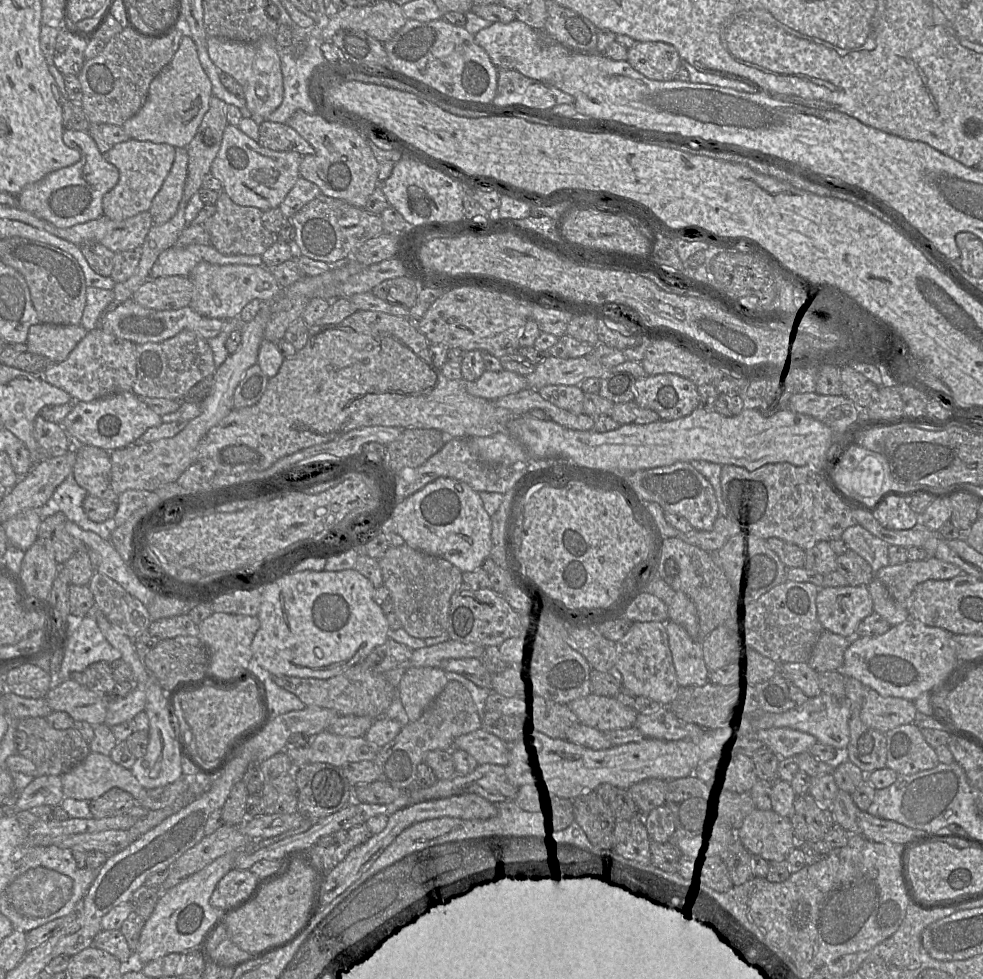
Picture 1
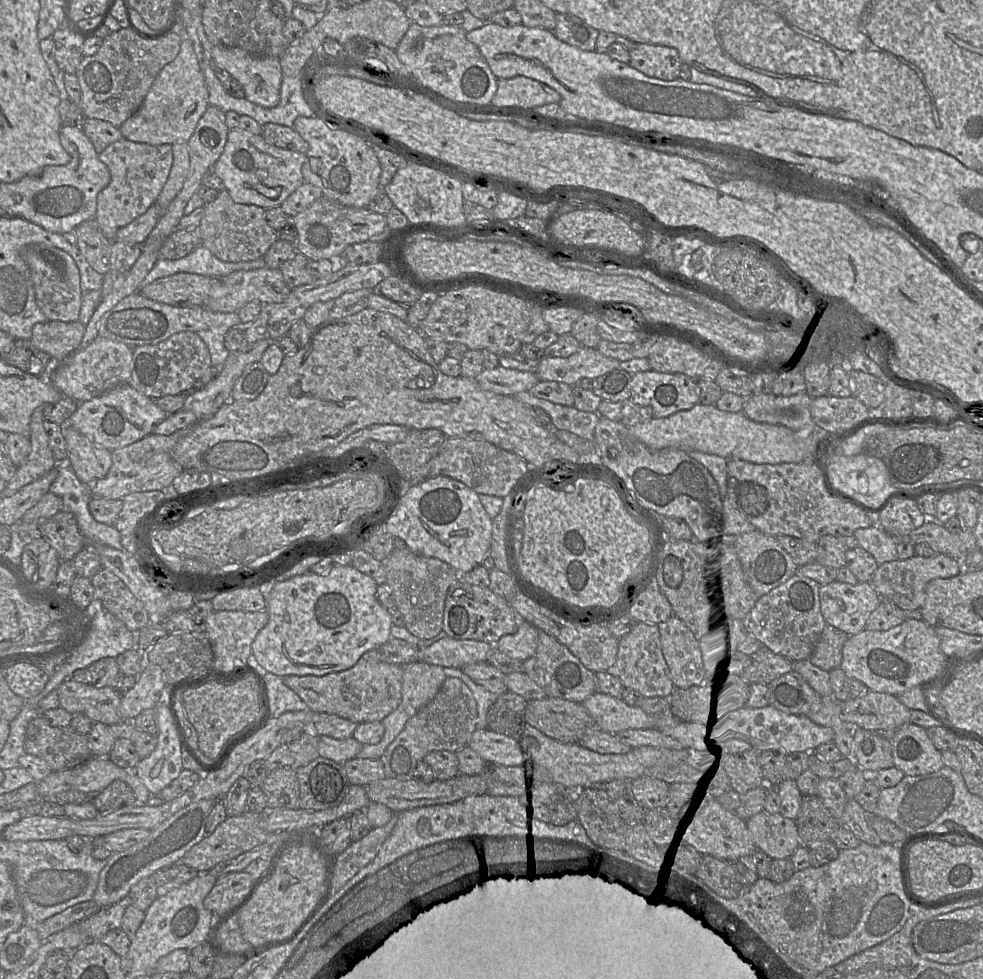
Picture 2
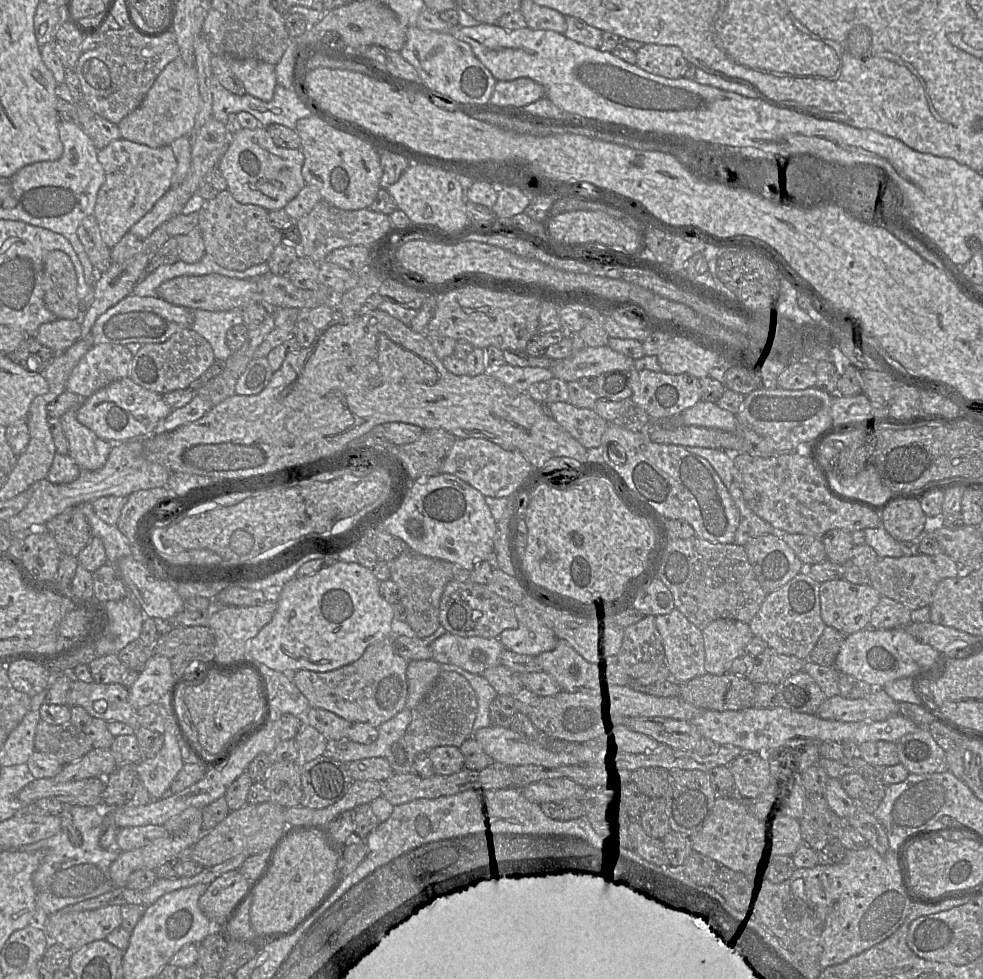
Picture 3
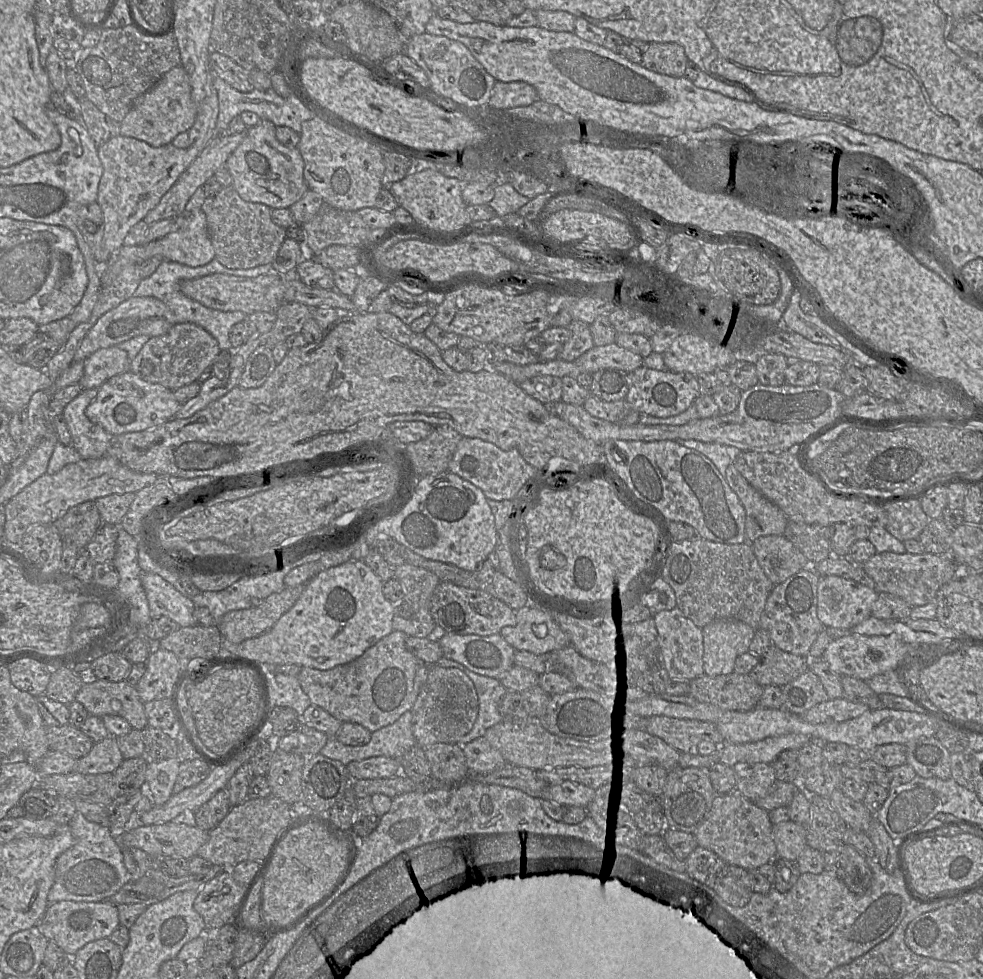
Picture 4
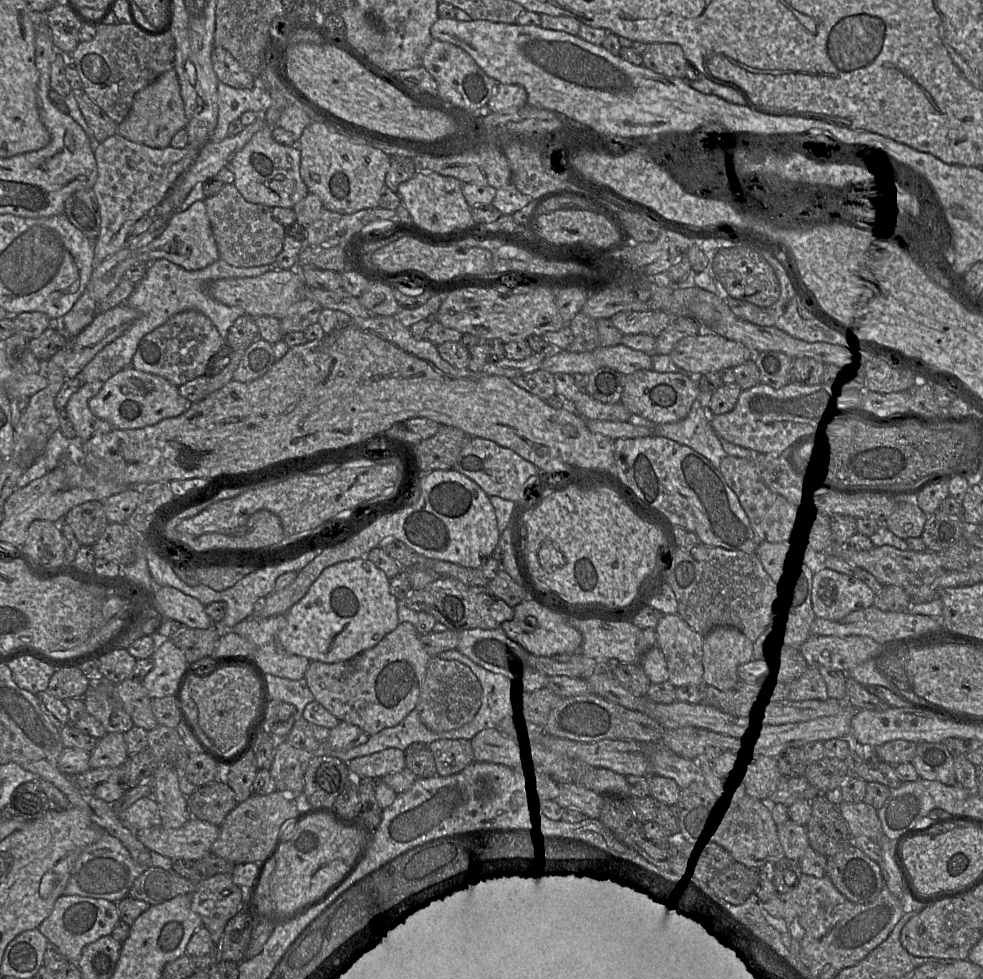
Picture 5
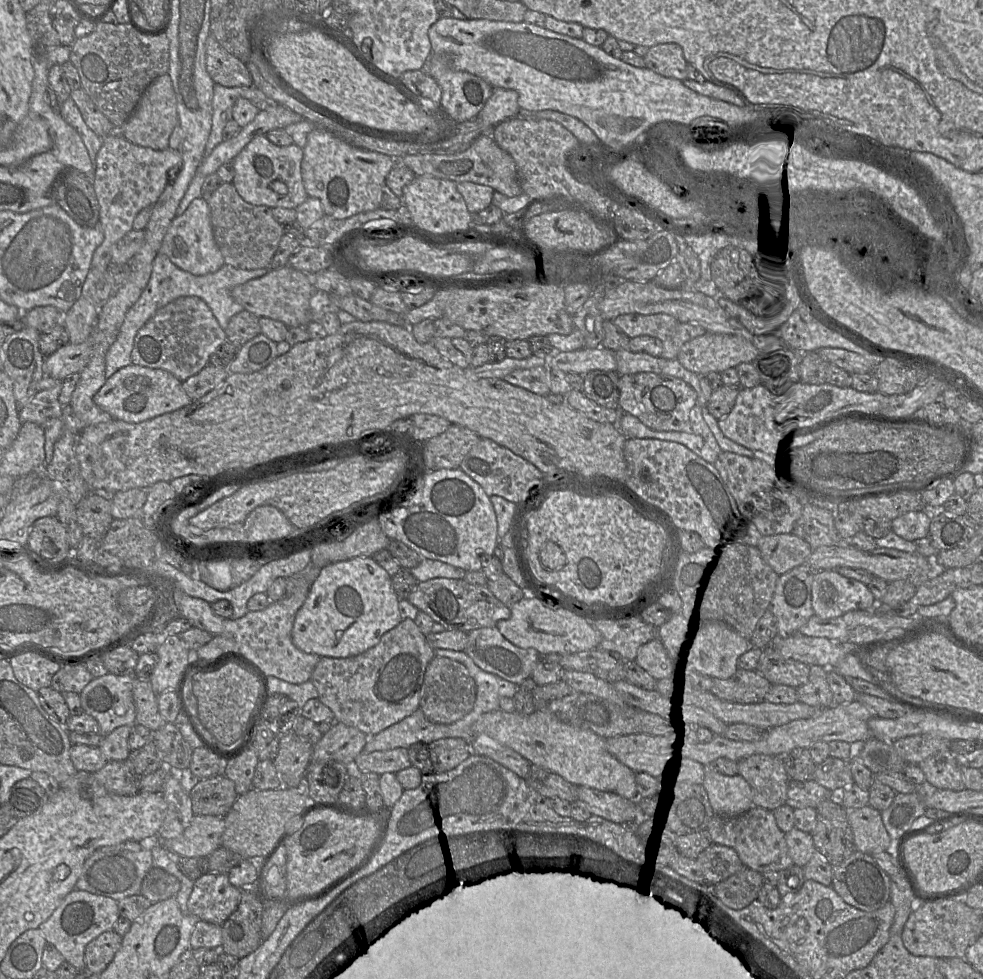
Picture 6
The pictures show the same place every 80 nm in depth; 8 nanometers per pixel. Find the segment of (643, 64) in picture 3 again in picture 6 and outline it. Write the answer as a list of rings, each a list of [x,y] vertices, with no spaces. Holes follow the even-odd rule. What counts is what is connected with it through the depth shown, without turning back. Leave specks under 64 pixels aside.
[[[676,43],[652,46],[643,58],[646,67],[659,75],[680,81],[688,79],[688,63],[682,47]]]

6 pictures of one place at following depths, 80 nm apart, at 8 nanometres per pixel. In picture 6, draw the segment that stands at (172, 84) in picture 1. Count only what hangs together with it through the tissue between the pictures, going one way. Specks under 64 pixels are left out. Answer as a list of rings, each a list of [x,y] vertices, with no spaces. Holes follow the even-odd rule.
[[[164,74],[156,78],[143,92],[134,112],[119,129],[119,134],[129,142],[152,148],[165,150],[169,147],[169,139],[174,128],[179,125],[177,100],[170,75]]]

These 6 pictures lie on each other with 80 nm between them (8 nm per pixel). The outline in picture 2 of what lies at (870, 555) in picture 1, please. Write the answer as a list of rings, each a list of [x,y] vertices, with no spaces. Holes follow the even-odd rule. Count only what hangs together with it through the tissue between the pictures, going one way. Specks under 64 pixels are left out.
[[[869,527],[857,529],[853,535],[859,547],[869,552],[878,566],[898,559],[897,540],[882,528]]]

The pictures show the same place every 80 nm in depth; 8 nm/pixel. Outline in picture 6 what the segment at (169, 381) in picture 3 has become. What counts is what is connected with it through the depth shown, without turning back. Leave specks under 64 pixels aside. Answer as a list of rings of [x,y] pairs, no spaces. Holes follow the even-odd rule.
[[[180,297],[160,308],[137,332],[131,361],[135,365],[166,370],[183,382],[207,366],[211,355],[226,340],[225,330],[202,299]]]

